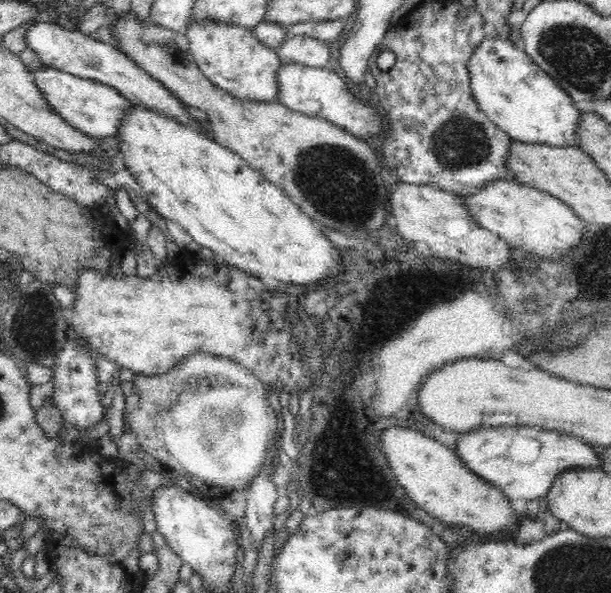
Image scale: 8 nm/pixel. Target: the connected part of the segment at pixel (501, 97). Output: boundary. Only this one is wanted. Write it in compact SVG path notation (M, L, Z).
M490 33L470 56L468 71L472 94L480 110L508 137L522 143L577 147L581 106L508 37Z

